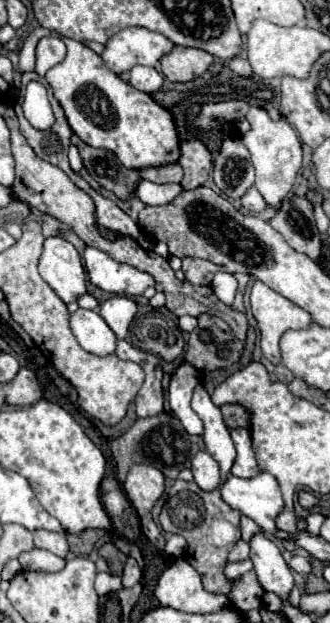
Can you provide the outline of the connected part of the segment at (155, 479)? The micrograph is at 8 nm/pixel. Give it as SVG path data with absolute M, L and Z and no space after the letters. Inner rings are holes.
M135 464L135 466L131 466L131 470L127 474L123 490L139 514L143 534L149 538L149 542L157 550L163 550L165 548L163 532L151 518L151 508L155 506L155 502L159 500L159 496L165 490L163 472L149 464Z

